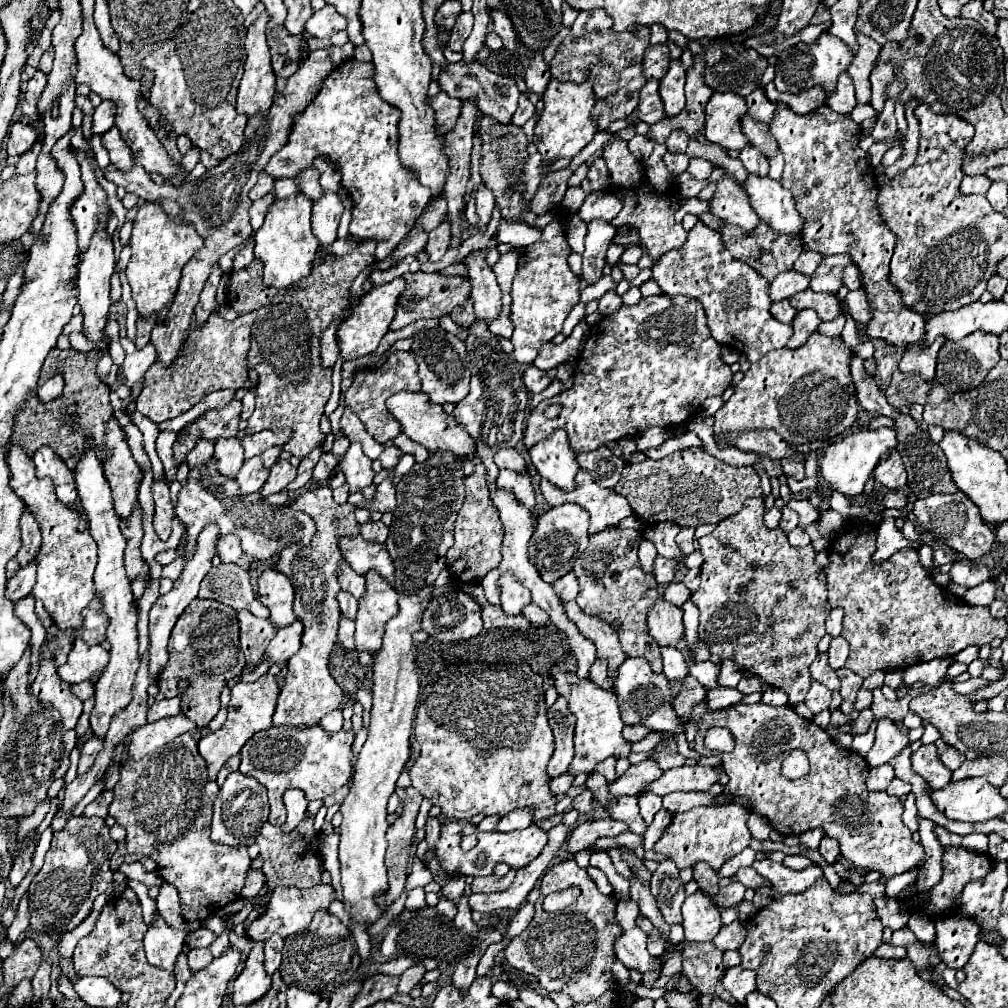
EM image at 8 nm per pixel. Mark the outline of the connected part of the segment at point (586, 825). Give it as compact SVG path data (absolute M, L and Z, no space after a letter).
M604 818L604 820L586 820L582 824L578 824L576 828L570 830L570 836L568 836L568 844L566 844L566 850L570 854L576 854L580 852L582 848L594 844L598 838L602 836L618 836L622 832L626 832L628 826L624 822L616 822L612 818Z

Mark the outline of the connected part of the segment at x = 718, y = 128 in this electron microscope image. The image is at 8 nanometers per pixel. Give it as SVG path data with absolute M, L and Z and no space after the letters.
M714 92L706 104L706 138L724 150L740 150L748 144L740 120L746 114L744 98L732 92Z

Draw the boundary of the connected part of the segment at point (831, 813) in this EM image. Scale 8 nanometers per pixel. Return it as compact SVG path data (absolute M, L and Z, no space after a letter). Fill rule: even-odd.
M706 698L692 706L690 722L698 722L696 746L700 756L720 756L722 768L728 774L724 792L748 796L754 802L752 812L770 820L780 834L802 834L822 826L826 836L840 842L840 854L856 868L878 870L884 876L894 876L924 862L926 854L920 844L910 838L910 830L902 822L904 806L900 798L886 792L870 792L866 778L868 762L854 750L838 746L826 730L794 712L792 706L770 704L734 704L722 710L708 710ZM712 726L728 728L734 738L732 752L714 752L704 746L704 736ZM792 750L804 750L810 762L810 772L800 780L782 776L782 761Z

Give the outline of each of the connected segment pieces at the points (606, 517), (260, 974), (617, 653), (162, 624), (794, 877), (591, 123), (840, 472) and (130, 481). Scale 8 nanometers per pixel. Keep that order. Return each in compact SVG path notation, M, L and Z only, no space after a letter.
M584 468L576 474L574 490L560 490L544 478L540 480L540 490L550 506L576 502L586 508L590 512L590 534L596 534L606 526L618 526L622 518L632 514L632 508L624 496L614 490L600 488Z
M254 942L254 950L250 952L242 974L234 980L234 1004L250 1006L260 1000L270 990L270 976L264 970L264 952L262 942Z
M574 600L562 602L562 606L564 606L570 622L574 622L578 626L578 630L596 646L596 656L608 660L608 680L614 682L616 672L618 672L616 668L626 660L626 654L620 648L616 630L612 630L604 620L584 614L584 610L580 610L580 606Z
M208 524L204 526L204 530L200 532L198 540L196 540L196 550L192 554L192 558L186 562L180 578L174 582L174 588L166 594L166 596L160 596L152 610L150 610L150 674L152 676L160 676L166 662L168 662L168 650L166 650L166 644L168 644L168 638L170 638L170 632L176 624L176 620L180 618L180 614L188 608L188 604L192 600L198 598L198 590L200 590L200 582L204 580L204 576L208 574L208 570L212 568L212 558L216 556L216 544L218 544L218 538L220 538L220 528L216 524Z
M768 858L754 862L752 868L772 882L774 898L780 898L784 894L804 892L808 886L812 886L818 878L822 878L822 868L812 864L804 870L790 870L778 862L772 862Z
M552 78L548 90L544 92L544 112L534 128L534 146L542 154L544 160L560 160L574 158L598 132L596 118L592 116L592 106L596 104L596 96L592 94L592 84L582 82L562 82Z
M892 428L850 432L842 440L830 444L824 450L822 460L820 460L820 474L822 474L824 482L832 490L836 490L836 492L840 492L840 494L844 494L848 498L858 496L858 494L864 492L866 480L874 474L874 468L880 462L880 456L882 454L888 454L894 448L896 448L896 432Z
M116 418L108 422L108 430L106 430L102 448L110 454L110 458L102 466L110 482L114 508L120 518L128 518L138 504L140 466L134 462L132 452L124 440L124 432L120 430Z

